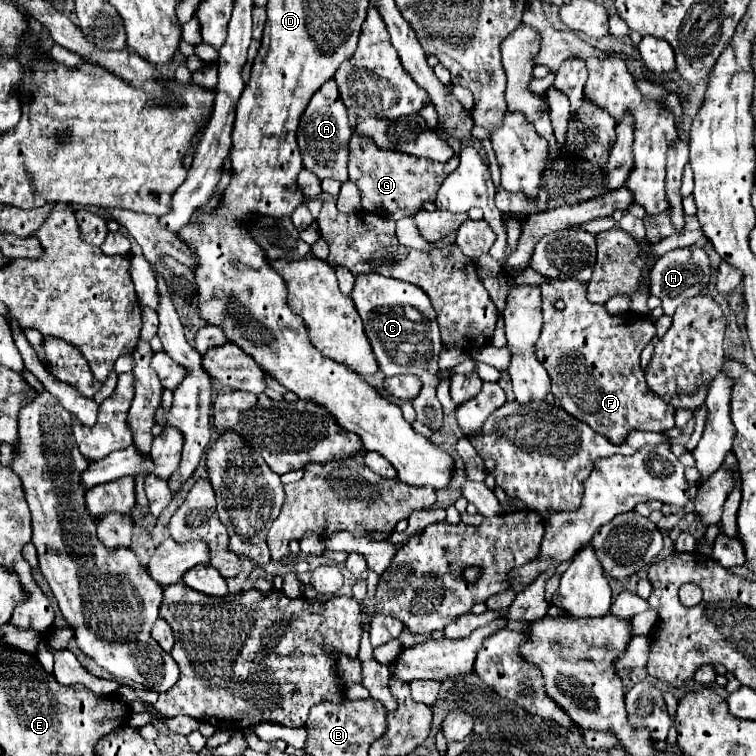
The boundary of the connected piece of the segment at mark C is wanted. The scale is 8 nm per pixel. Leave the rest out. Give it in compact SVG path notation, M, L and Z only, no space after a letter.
M362 274L356 278L352 300L356 304L358 314L362 316L366 336L374 346L374 354L384 376L416 374L422 380L422 392L412 400L416 418L430 430L438 432L444 422L442 406L436 400L438 354L442 350L442 340L434 308L430 306L430 300L426 298L424 290L414 284L392 280L380 274Z

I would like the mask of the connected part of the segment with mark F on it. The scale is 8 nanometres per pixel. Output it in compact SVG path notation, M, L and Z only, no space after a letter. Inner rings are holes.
M548 278L538 288L542 292L542 332L536 342L536 356L552 380L552 394L560 400L560 406L616 444L622 442L630 430L664 432L674 428L674 408L646 386L644 370L640 368L640 352L656 336L654 322L634 312L618 316L608 314L604 306L588 302L582 282ZM558 300L564 302L564 310L556 308Z

